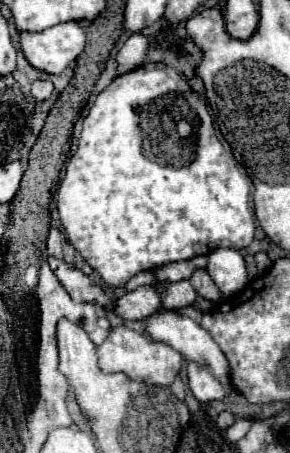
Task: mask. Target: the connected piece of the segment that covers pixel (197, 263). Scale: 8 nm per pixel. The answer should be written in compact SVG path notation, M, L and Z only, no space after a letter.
M201 255L201 257L193 257L193 259L189 259L189 261L163 265L163 267L154 269L153 272L160 281L173 283L173 281L183 281L183 279L189 279L189 277L193 275L193 271L203 269L205 265L207 265L207 255Z

